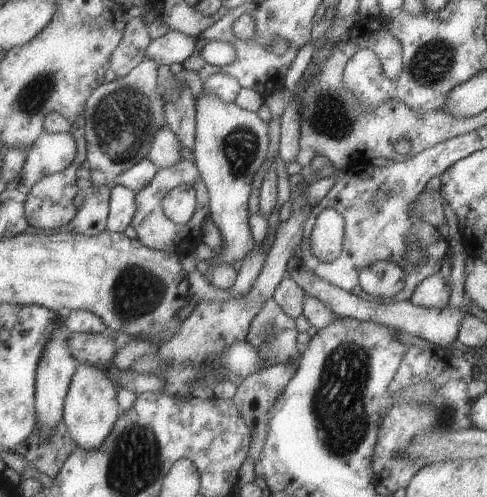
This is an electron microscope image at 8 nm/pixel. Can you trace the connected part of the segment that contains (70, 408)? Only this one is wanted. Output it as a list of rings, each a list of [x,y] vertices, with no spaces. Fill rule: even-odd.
[[[81,362],[67,398],[64,418],[81,449],[93,450],[105,442],[120,416],[118,401],[116,386],[106,376],[106,371],[96,365]]]

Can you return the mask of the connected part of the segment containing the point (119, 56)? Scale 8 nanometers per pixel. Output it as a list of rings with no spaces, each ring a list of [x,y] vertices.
[[[134,17],[126,24],[124,38],[110,59],[110,66],[117,78],[126,76],[144,60],[146,47],[151,41],[147,26],[142,17]]]

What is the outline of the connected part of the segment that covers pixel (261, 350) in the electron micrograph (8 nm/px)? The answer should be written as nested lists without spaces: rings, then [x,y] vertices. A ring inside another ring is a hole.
[[[269,298],[252,319],[245,340],[255,346],[259,358],[265,361],[261,366],[263,369],[291,364],[299,358],[303,347],[296,339],[298,333],[295,319],[290,318],[273,298]]]

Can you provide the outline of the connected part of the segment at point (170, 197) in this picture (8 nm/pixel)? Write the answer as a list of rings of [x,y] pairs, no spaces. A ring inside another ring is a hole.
[[[183,184],[175,186],[166,196],[163,196],[164,214],[176,224],[186,224],[197,207],[197,192],[193,186]]]

